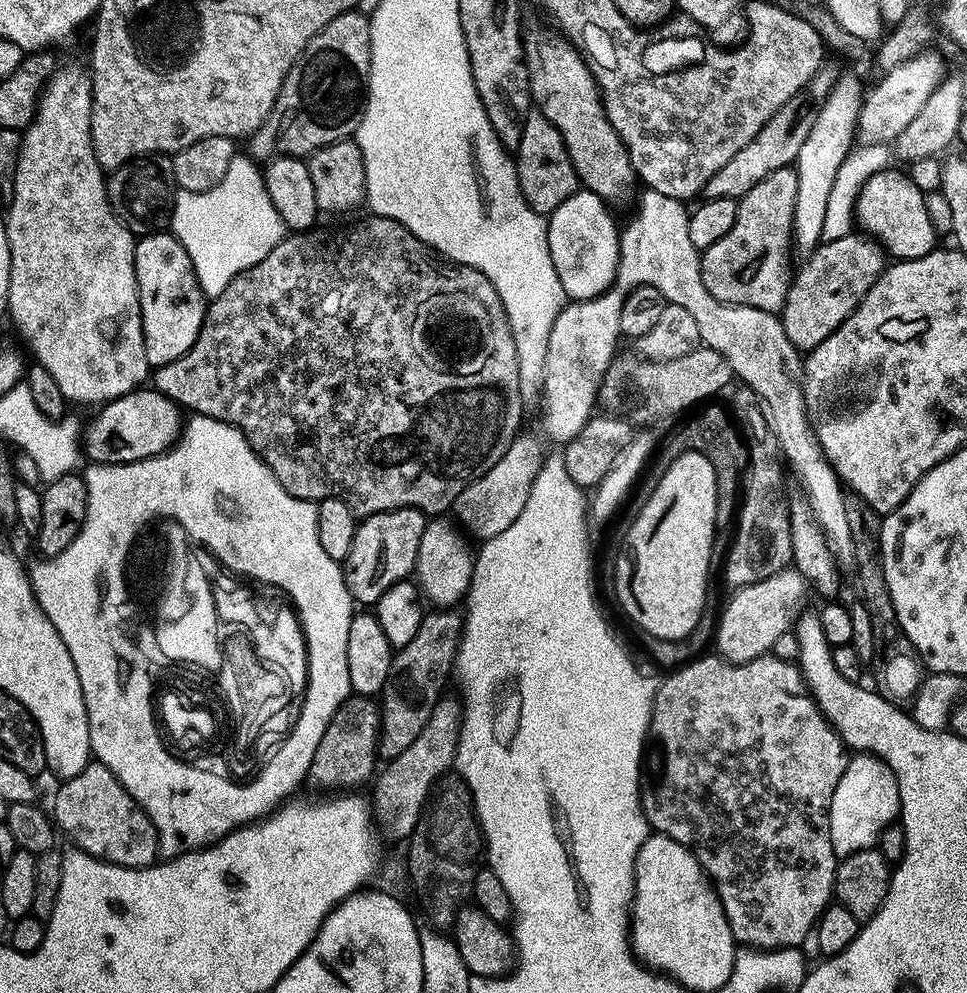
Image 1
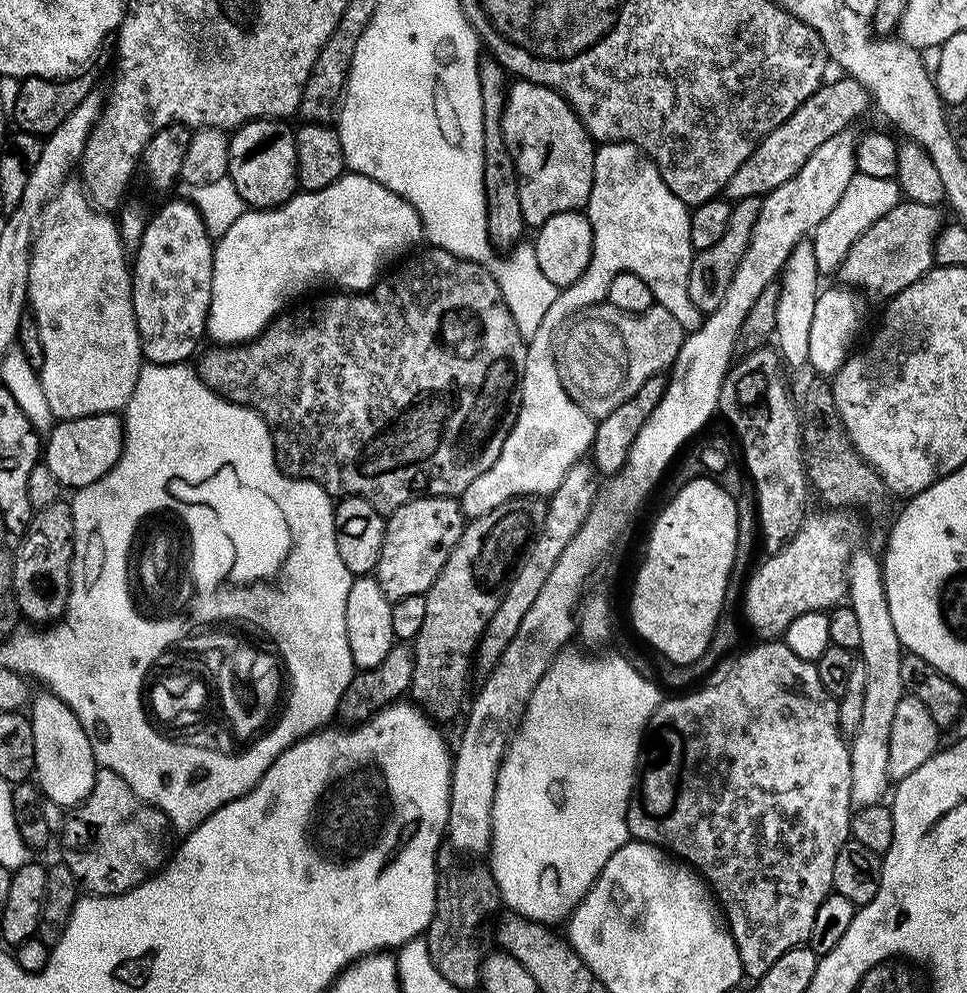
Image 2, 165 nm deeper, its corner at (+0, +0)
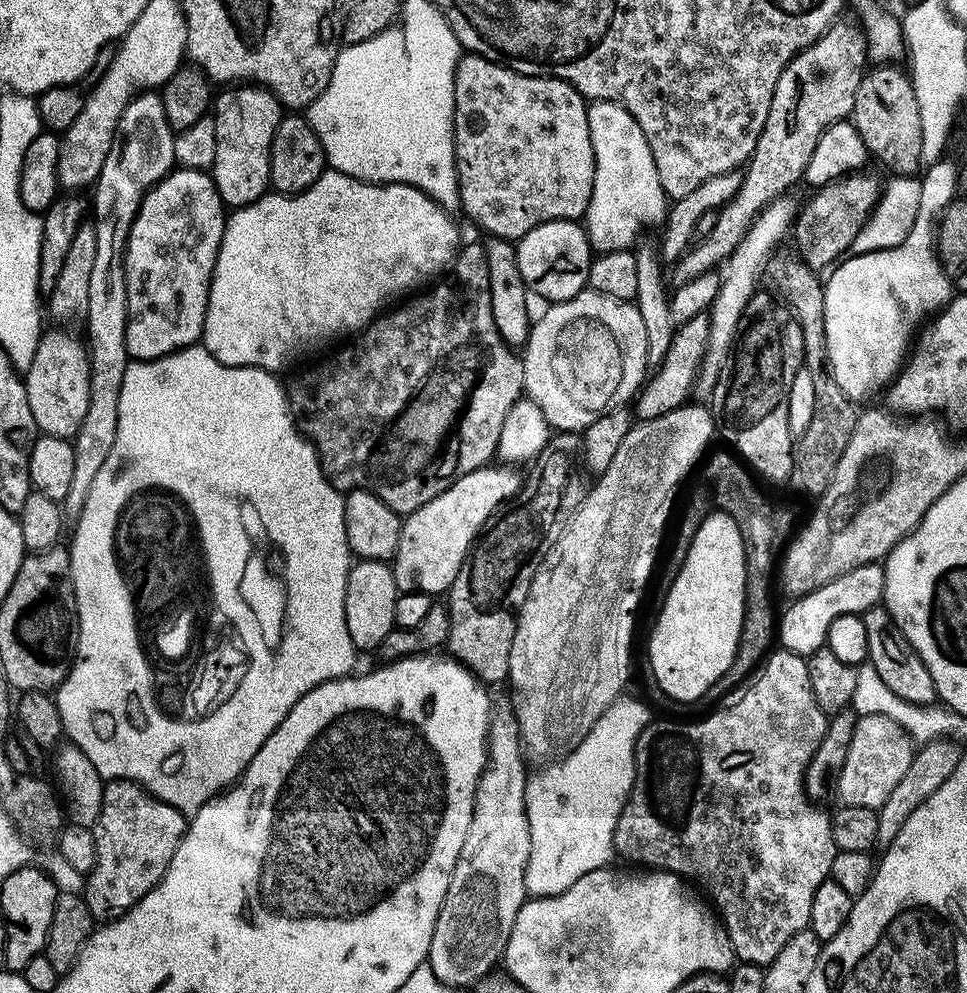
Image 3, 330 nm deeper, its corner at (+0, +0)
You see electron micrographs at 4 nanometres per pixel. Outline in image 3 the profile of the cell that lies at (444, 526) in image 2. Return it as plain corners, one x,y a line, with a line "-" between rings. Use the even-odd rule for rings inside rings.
492,467
479,468
455,480
438,498
430,498
426,506
418,506
418,510
403,517
398,550
390,561
400,592
447,593
484,524
520,488
520,476
516,473
519,471
515,467

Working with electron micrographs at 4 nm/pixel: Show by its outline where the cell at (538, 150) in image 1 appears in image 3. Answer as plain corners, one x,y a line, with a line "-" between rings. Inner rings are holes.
468,54
456,67
456,158
460,177
460,208
476,224
481,224
491,237
519,241
530,230
551,220
579,221
590,206
590,194
594,190
594,146
590,142
588,104
579,90
564,80
553,80
551,76
527,76
504,64
496,64
485,56

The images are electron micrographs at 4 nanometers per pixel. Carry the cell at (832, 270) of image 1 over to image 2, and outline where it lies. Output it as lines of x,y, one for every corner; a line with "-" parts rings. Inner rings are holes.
901,199
870,230
866,230
854,242
846,258
838,265
839,283
861,293
891,298
906,286
914,286
934,267
936,259
936,235
940,233
946,217
937,206
926,206
913,200

